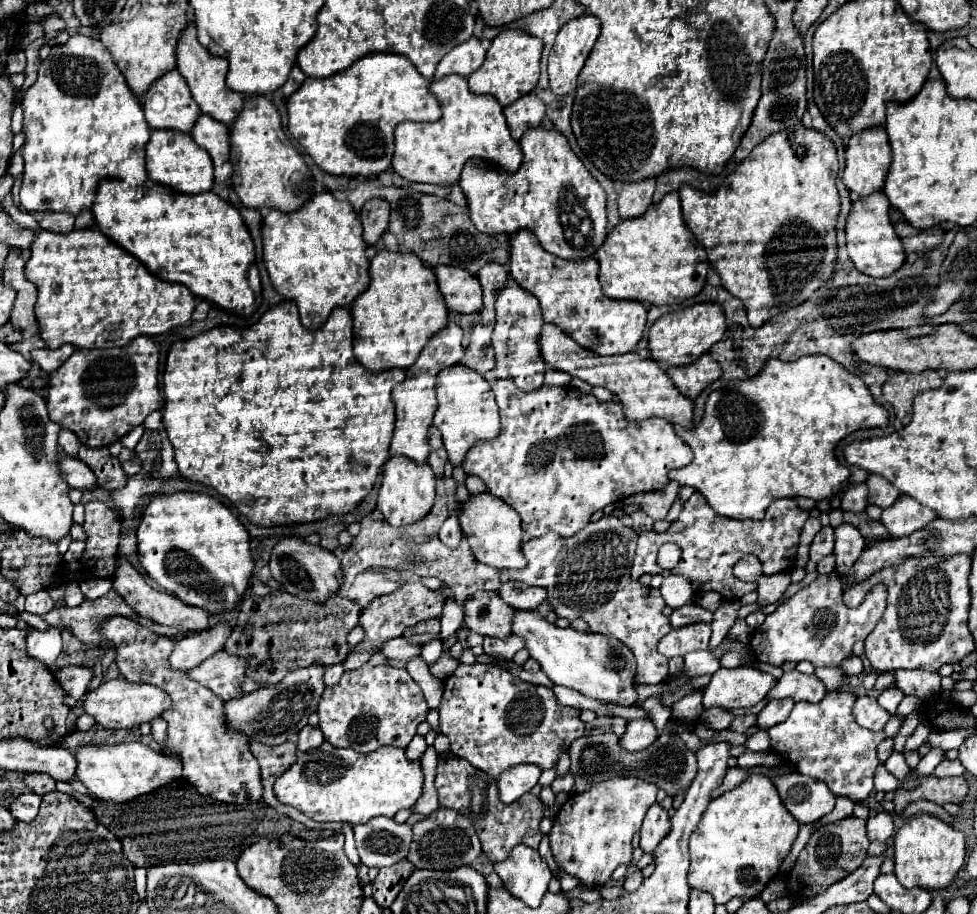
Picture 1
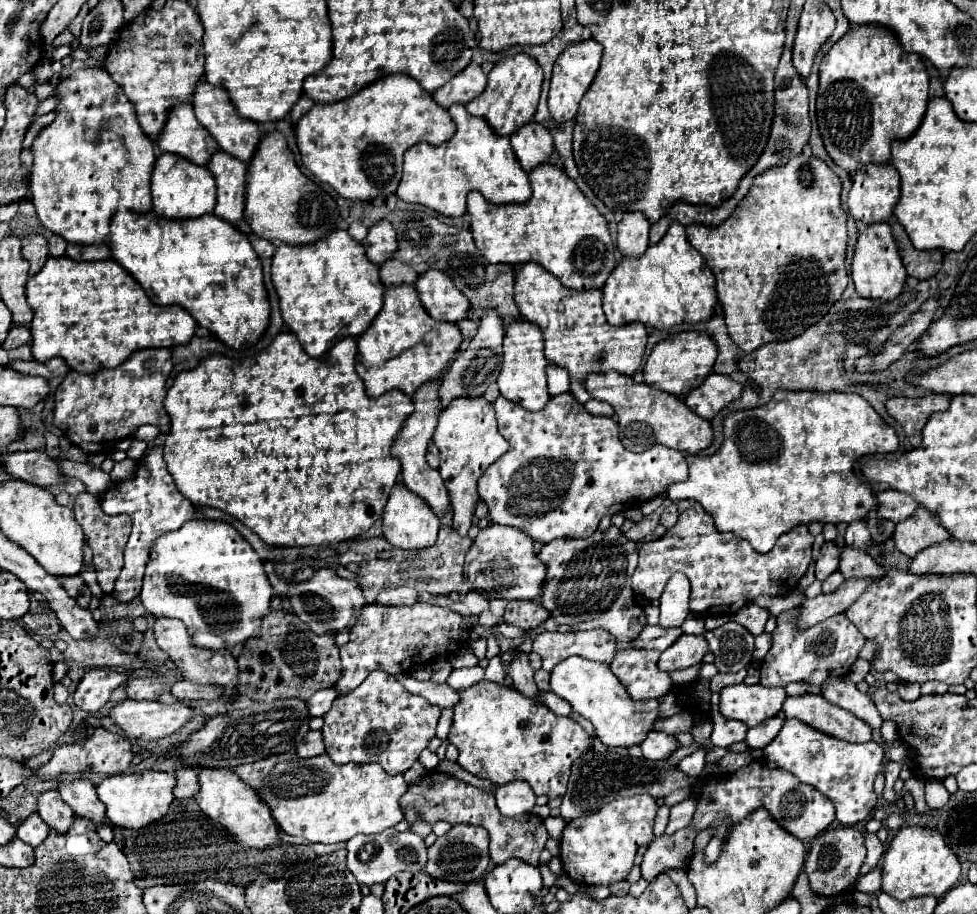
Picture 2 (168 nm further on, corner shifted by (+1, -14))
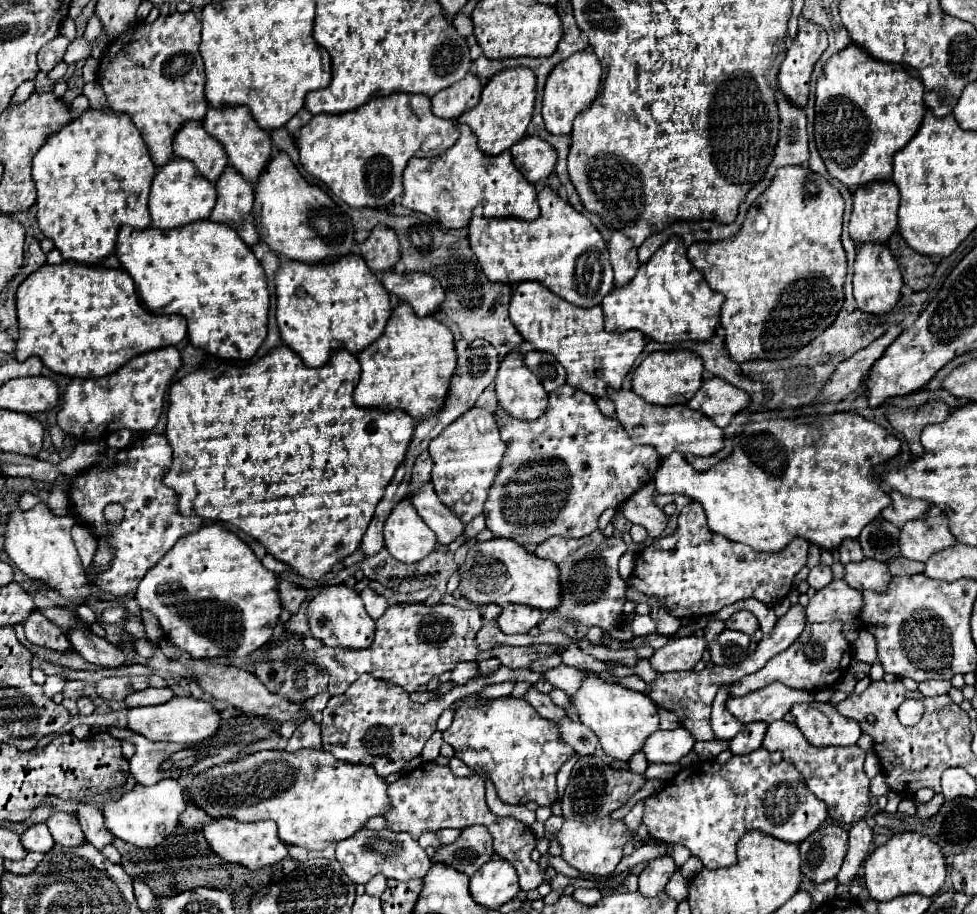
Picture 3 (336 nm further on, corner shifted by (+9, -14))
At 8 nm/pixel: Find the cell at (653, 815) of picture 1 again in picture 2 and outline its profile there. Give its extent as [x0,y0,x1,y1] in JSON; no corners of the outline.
[641,829,693,883]

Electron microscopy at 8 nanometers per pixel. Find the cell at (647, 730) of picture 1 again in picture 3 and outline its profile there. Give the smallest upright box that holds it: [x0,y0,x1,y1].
[643,727,693,763]

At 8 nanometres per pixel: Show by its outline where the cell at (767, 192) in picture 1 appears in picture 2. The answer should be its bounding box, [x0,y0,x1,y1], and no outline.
[687,155,847,353]

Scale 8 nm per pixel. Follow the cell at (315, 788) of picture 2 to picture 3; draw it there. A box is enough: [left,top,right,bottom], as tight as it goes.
[187,749,391,849]

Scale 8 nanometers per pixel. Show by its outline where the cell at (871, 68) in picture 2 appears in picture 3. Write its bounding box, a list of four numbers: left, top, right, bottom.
[815,43,925,191]

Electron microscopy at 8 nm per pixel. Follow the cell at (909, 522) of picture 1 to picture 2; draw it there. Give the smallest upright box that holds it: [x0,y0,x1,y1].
[893,507,949,559]

